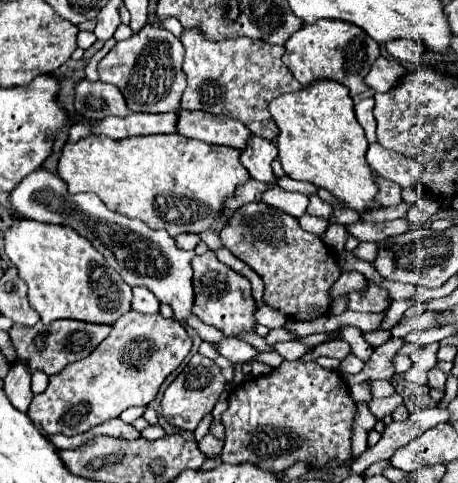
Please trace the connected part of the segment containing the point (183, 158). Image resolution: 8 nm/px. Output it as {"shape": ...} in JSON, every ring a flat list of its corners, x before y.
{"shape":[[92,134,88,138,82,138,82,140,74,142,74,144,66,142,64,148,62,148,62,154,58,158,58,168,56,170,58,170,58,176,68,184,68,192,70,194,92,192,92,194,100,196,100,200,112,212,118,212,118,214,128,216,128,218,138,218,144,224,148,224,150,228,154,228,154,230,166,230,172,238,178,236,178,234,182,234,182,232,194,232,194,234,198,234,202,230,220,232,220,228,224,228,224,224,226,224,226,220,222,218,222,204,224,204,224,200,234,194,234,190,236,190,238,184,244,184,246,180,250,180,246,168,240,164,240,150,228,148,228,146,208,146,208,144,200,142,200,140,188,140,188,138,180,136,180,134,154,134,154,136,136,136,136,138,124,138,124,140,112,140,108,136,96,136,96,134]]}

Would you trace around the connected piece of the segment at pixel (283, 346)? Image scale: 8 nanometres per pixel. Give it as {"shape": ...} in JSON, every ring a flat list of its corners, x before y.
{"shape":[[280,342,280,344,276,344,274,346,276,348,276,352,284,358,284,360,298,360,298,358,302,358,310,348,308,346,302,344,302,342]]}

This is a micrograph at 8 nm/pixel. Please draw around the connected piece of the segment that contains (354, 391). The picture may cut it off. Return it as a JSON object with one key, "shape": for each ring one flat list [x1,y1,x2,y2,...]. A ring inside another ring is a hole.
{"shape":[[356,384,356,386,350,386,350,396,352,400,358,404,358,402,368,402,372,400,372,394,370,394,370,386,368,384]]}

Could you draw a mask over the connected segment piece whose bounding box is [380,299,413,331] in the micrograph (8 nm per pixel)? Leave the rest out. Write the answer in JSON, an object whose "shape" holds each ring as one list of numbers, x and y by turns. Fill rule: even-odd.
{"shape":[[411,299,393,301,387,310,387,315,381,323,380,329,391,330,401,319,404,312,413,304]]}

